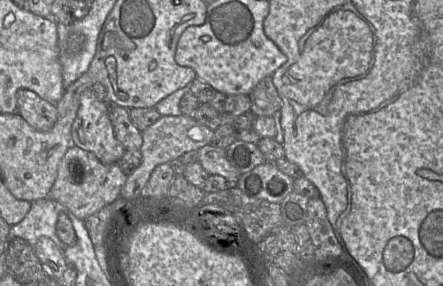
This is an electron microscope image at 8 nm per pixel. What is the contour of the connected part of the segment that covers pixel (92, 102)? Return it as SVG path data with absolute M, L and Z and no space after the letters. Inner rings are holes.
M92 88L80 95L71 136L73 145L91 152L104 164L117 163L126 150L115 137L109 105L102 103Z

